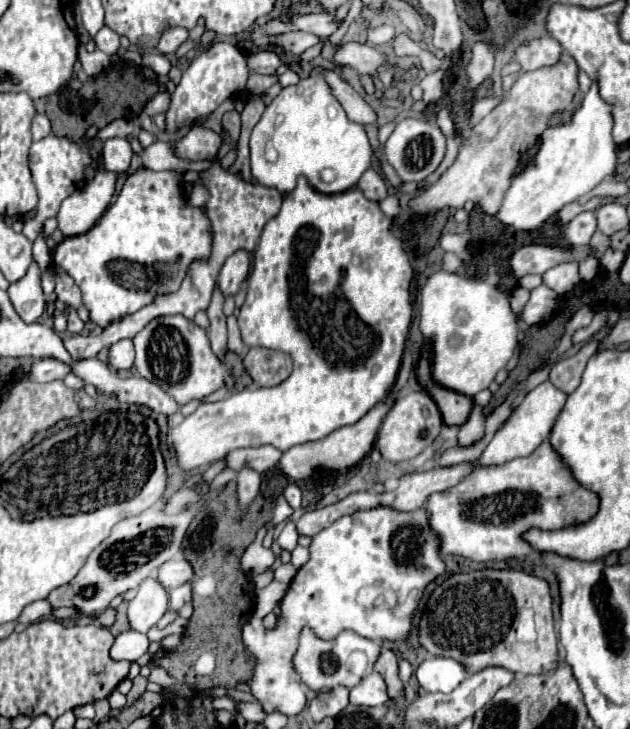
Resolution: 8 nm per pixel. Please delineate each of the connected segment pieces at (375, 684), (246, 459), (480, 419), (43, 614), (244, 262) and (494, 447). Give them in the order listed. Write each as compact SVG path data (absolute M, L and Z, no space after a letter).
M371 672L361 684L351 688L351 702L357 706L383 706L389 702L385 682L379 672Z
M261 446L261 448L239 448L227 454L227 466L233 468L235 472L239 472L243 466L249 466L257 472L267 472L271 470L277 460L281 458L281 450L273 448L273 446Z
M473 408L469 420L459 426L459 436L457 436L457 444L459 446L471 446L475 442L479 442L485 434L485 416L481 408Z
M35 602L35 604L31 604L31 606L27 606L25 610L23 610L23 614L21 614L21 618L19 618L19 622L23 622L23 624L31 624L31 622L35 622L35 620L39 620L39 618L47 618L47 616L51 616L51 604L49 602Z
M237 250L235 254L231 254L225 260L225 264L219 272L219 280L217 280L217 286L221 288L221 292L225 296L237 294L241 282L249 274L249 266L251 266L251 254L247 250Z
M549 380L539 384L537 388L533 388L525 398L523 402L513 408L511 416L505 420L505 424L495 432L493 440L489 442L489 446L483 450L481 458L477 460L481 466L497 466L497 464L503 464L503 462L509 462L513 458L519 458L519 456L529 456L551 432L563 404L565 404L567 396L555 388Z

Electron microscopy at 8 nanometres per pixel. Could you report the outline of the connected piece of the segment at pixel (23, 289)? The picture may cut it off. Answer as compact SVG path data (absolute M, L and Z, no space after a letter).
M31 262L27 274L13 282L7 288L7 294L11 298L11 304L15 312L21 316L23 322L31 324L37 322L39 316L45 312L45 294L41 290L41 270L37 262Z

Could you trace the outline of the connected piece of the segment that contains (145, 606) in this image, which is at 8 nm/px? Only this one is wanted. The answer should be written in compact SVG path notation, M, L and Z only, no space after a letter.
M147 578L139 588L137 596L129 602L129 624L137 632L147 632L167 612L167 590L157 578Z

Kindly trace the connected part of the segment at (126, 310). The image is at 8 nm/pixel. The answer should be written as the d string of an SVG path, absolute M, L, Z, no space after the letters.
M143 166L137 168L137 172L125 180L115 204L107 208L107 212L89 232L65 238L53 250L53 262L61 266L81 288L83 304L89 310L91 322L97 326L107 328L111 322L123 320L129 314L149 306L157 296L177 292L183 278L187 276L189 266L195 260L209 258L213 244L211 222L205 214L205 208L193 208L189 204L189 198L183 190L183 174L185 172L177 170L155 172Z

